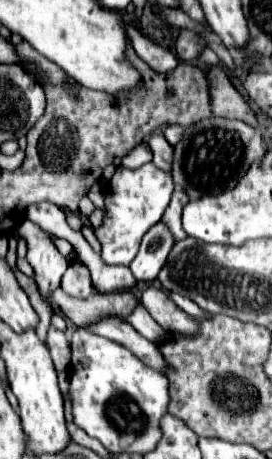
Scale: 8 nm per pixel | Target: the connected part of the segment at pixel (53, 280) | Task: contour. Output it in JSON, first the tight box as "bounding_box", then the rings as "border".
{"bounding_box":[18,220,68,306],"border":[[[24,220],[18,226],[18,234],[28,242],[26,258],[34,270],[34,282],[39,294],[52,306],[50,294],[60,286],[60,278],[66,272],[68,262],[64,256],[60,256],[52,240],[46,236],[42,228],[38,228],[38,224]]]}

